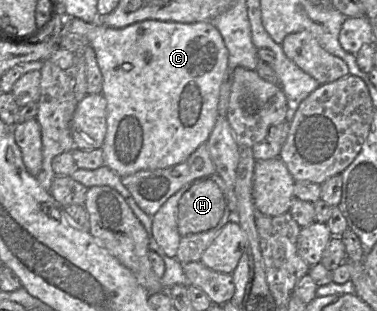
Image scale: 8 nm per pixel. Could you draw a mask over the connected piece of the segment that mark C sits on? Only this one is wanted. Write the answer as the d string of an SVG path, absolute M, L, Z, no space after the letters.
M65 16L64 24L62 32L69 32L69 33L77 33L84 36L89 45L91 45L96 53L97 62L100 67L102 76L103 76L103 89L102 94L105 96L107 100L107 133L104 139L104 143L102 145L102 150L104 153L104 161L105 165L107 165L110 169L116 172L120 176L126 176L130 174L134 174L141 170L153 170L153 169L166 169L168 167L174 166L182 161L184 161L188 156L196 150L198 146L205 143L208 140L208 137L214 127L216 119L218 117L218 100L219 100L219 93L220 93L220 86L223 81L224 75L228 69L228 51L224 44L223 38L217 28L213 25L211 21L200 21L194 23L182 23L182 22L174 22L174 21L161 21L161 20L144 20L140 22L133 23L131 25L121 27L121 28L114 28L109 27L106 25L101 25L96 22L86 22L82 19L79 19L74 16Z

